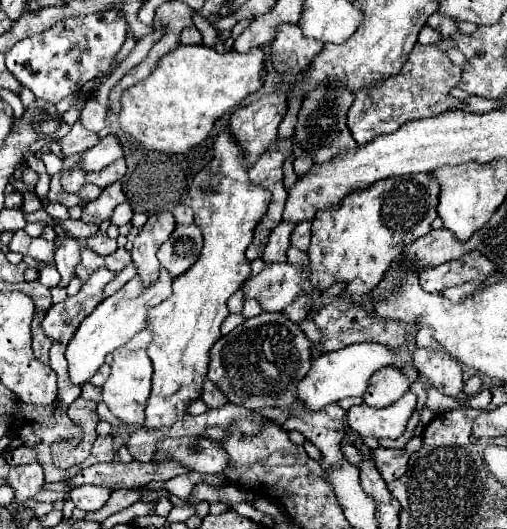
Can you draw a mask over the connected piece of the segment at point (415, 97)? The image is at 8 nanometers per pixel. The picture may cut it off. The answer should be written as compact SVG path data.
M417 44L397 76L387 76L377 86L357 90L355 102L347 116L349 130L355 136L357 144L365 146L375 136L395 132L411 120L437 116L449 110L461 110L463 100L451 96L451 90L459 86L459 82L461 82L461 68L455 66L445 52L441 52L435 46Z

